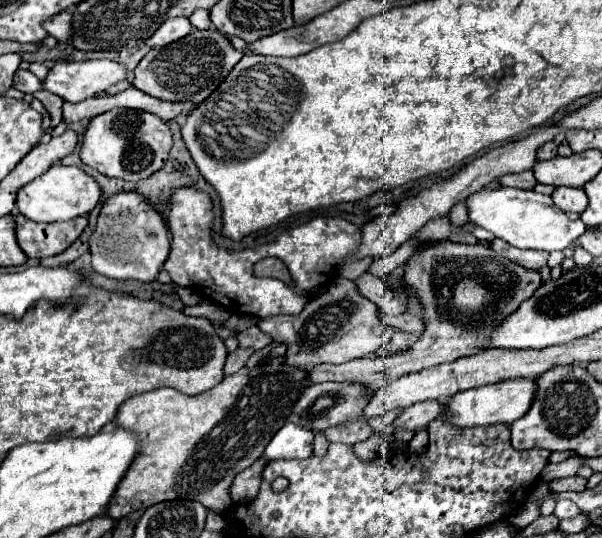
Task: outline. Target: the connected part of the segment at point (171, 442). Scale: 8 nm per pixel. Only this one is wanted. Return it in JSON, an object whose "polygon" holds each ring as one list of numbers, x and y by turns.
{"polygon":[[266,356,252,370,248,366,240,368,232,376,224,376,220,384,212,390,206,390,196,396,188,396,174,388,160,388,140,396,130,398,124,406,120,406,116,424,130,428,140,434,142,448,136,460,132,462,128,474,116,488,116,496,112,496,112,504,108,506,108,514,112,518,120,518,130,514,132,510,146,510,164,500,194,500,214,512,224,512,230,508,230,486,236,474,246,470,268,446,272,436,288,422,292,414,292,406,296,398,308,386,308,370,288,366,284,356,276,356,270,360]]}

